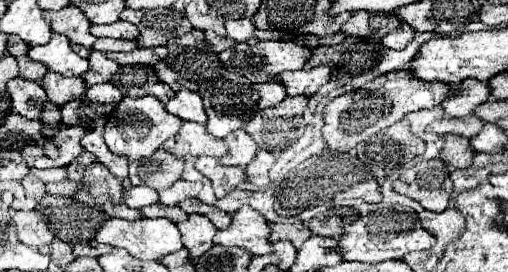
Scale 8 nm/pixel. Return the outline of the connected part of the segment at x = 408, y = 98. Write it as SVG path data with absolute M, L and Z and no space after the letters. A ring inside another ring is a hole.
M410 69L390 71L386 75L380 75L378 79L368 81L362 89L358 89L358 93L346 93L334 99L324 111L326 125L322 135L330 149L350 151L360 141L368 139L370 135L378 133L384 127L398 123L408 113L442 105L442 99L450 95L454 95L454 91L452 91L452 85L448 83L422 83L420 79L414 79L414 75L410 75Z

